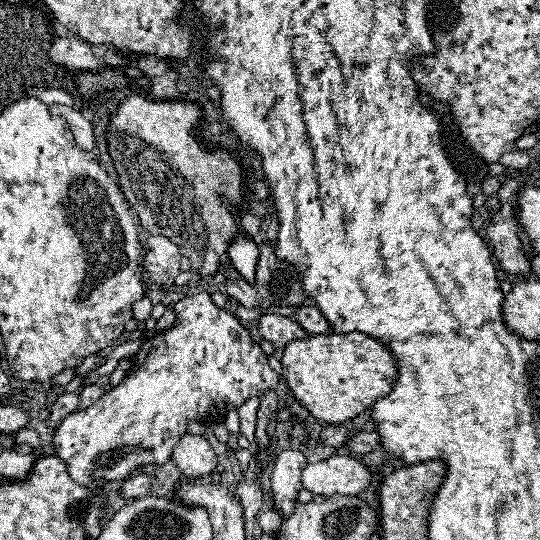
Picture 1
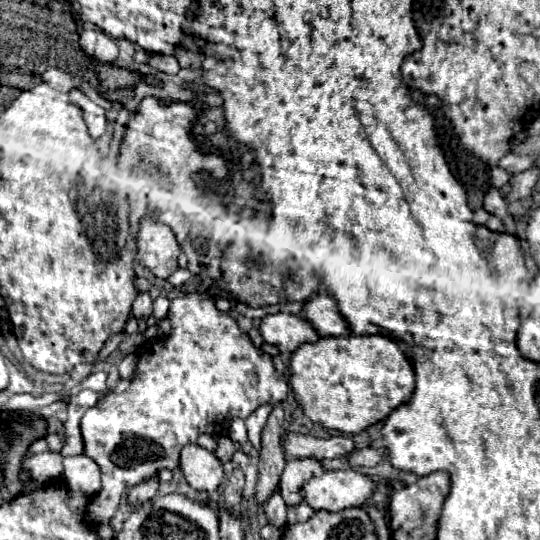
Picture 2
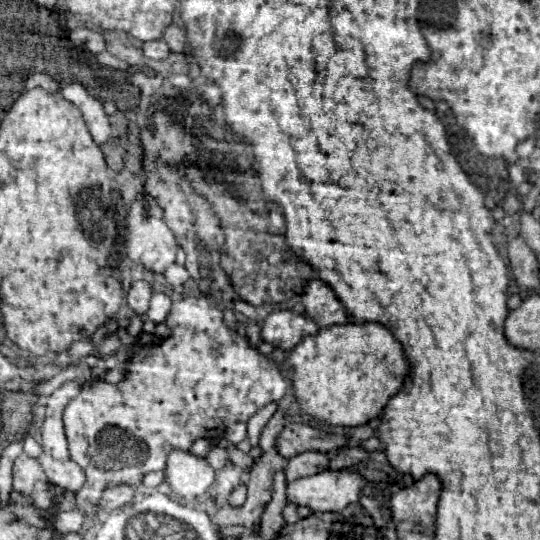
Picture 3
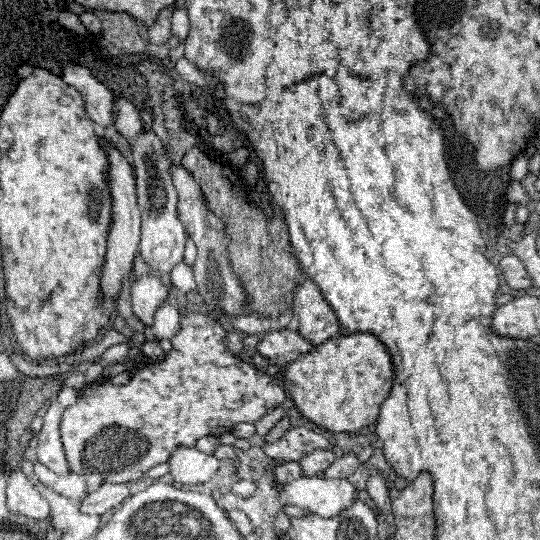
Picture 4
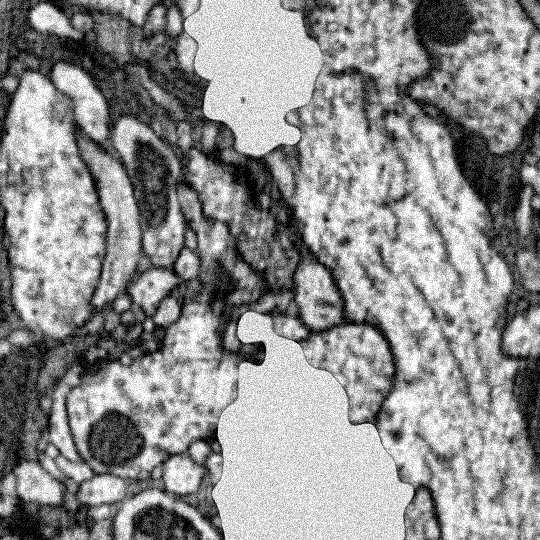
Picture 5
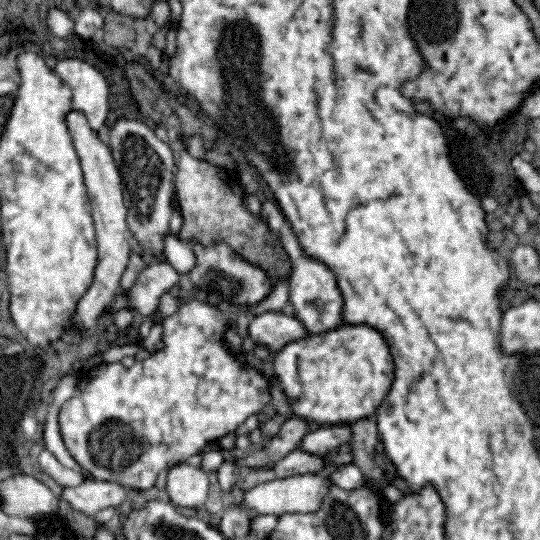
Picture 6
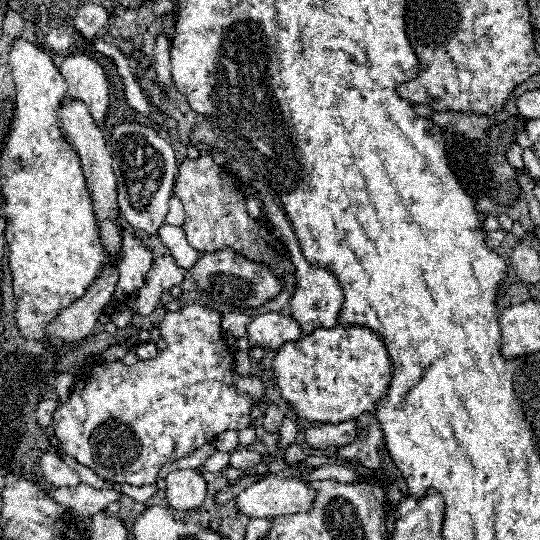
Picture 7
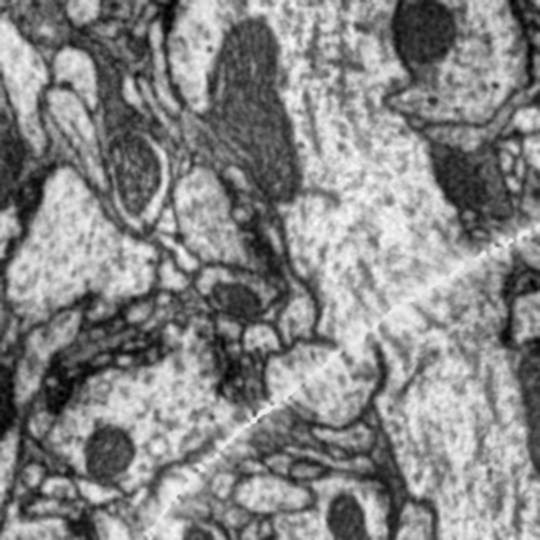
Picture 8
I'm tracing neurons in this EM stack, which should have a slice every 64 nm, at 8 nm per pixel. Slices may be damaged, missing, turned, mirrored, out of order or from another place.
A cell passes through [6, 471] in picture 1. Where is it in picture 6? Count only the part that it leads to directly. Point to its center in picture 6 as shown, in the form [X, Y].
[22, 495]

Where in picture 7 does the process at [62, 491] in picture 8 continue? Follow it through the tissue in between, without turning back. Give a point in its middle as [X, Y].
[54, 470]

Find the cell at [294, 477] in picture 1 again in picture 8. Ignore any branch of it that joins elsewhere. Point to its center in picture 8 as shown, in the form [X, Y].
[359, 438]

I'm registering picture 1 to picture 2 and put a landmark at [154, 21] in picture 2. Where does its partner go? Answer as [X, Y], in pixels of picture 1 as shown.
[131, 18]

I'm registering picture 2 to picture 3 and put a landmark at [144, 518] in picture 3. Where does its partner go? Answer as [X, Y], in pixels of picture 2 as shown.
[162, 516]

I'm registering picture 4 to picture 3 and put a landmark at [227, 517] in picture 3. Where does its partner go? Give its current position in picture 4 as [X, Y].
[234, 501]

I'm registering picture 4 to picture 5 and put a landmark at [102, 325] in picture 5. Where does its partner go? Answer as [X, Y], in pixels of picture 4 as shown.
[101, 339]

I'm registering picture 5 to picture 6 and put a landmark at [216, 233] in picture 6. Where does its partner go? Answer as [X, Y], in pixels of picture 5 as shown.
[227, 231]

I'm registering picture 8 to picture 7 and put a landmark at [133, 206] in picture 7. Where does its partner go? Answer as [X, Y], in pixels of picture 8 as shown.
[130, 215]

